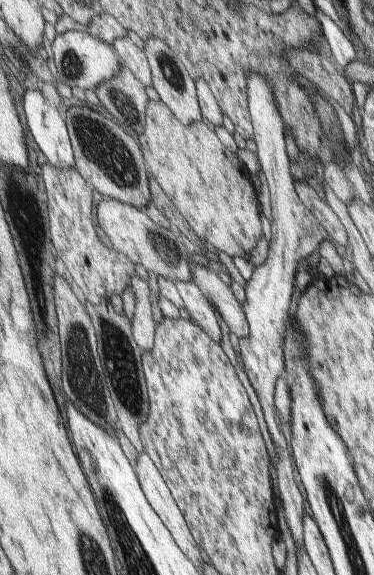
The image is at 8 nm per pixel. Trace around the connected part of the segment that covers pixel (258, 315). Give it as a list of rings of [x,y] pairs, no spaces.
[[[251,72],[248,75],[248,102],[254,125],[256,155],[270,190],[273,221],[271,222],[272,239],[269,243],[268,258],[263,265],[256,267],[251,281],[248,281],[245,287],[244,310],[250,325],[250,332],[247,337],[239,339],[239,347],[245,371],[253,387],[257,390],[271,437],[278,451],[275,463],[276,474],[280,501],[286,520],[296,547],[303,548],[305,546],[305,497],[297,483],[296,463],[293,463],[294,457],[291,454],[292,447],[289,447],[289,441],[283,433],[284,419],[276,406],[276,385],[278,379],[286,375],[284,341],[288,331],[289,309],[291,309],[291,301],[295,295],[295,277],[297,277],[299,265],[310,255],[319,252],[324,241],[333,241],[333,239],[313,215],[313,212],[305,207],[297,193],[294,184],[297,173],[294,173],[292,169],[292,162],[287,153],[287,141],[285,141],[285,131],[288,127],[283,123],[283,117],[279,113],[274,85],[265,77],[260,76],[260,73]]]

